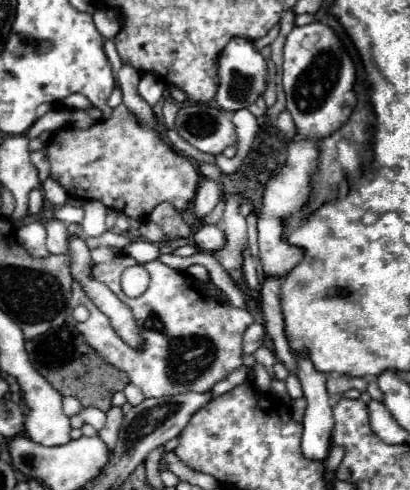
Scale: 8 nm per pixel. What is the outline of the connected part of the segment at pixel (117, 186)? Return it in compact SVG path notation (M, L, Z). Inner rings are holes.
M123 104L113 108L109 120L95 122L87 130L57 130L45 154L51 164L51 178L55 178L69 196L99 200L107 208L119 210L131 218L147 218L159 202L171 202L177 210L183 210L197 192L199 172L193 162L165 144L157 128L139 126Z

